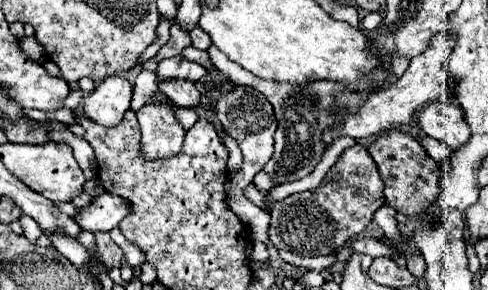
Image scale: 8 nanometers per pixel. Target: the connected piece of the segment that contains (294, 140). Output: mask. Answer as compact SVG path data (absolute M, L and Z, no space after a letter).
M214 46L208 48L208 54L210 54L214 66L226 78L230 78L234 84L254 86L274 106L274 114L276 114L276 120L278 120L278 130L274 134L274 156L264 170L278 184L294 182L294 180L300 180L300 178L308 176L314 170L314 166L320 162L322 152L326 148L324 142L322 142L322 128L332 124L332 110L336 110L338 106L348 106L350 110L356 110L356 106L360 106L360 102L364 102L364 92L360 92L360 94L340 94L340 86L332 86L332 82L314 82L312 86L288 86L288 84L264 82L264 80L244 72L236 62L230 62Z

